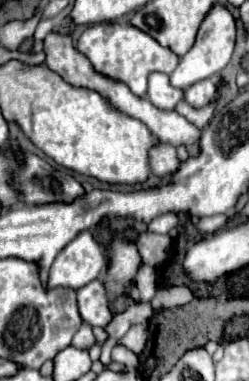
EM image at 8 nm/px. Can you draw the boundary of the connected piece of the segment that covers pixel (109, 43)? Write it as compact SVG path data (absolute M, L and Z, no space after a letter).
M98 23L88 27L78 39L78 51L90 59L94 69L106 73L106 77L114 77L130 87L130 91L138 97L146 95L146 79L152 71L172 73L178 65L178 55L172 53L168 47L162 47L156 39L148 33L140 31L130 23Z

